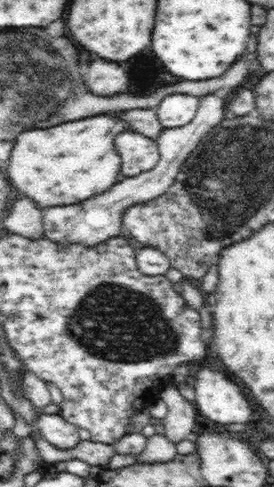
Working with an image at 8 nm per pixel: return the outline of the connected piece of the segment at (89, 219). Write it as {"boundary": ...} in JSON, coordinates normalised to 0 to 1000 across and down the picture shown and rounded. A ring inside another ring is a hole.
{"boundary":[[[796,189],[788,191],[792,195],[774,191],[723,199],[723,228],[686,255],[650,263],[599,265],[584,279],[562,283],[584,320],[555,349],[526,351],[493,363],[460,363],[394,390],[299,415],[241,423],[179,423],[153,431],[161,489],[212,497],[219,503],[281,497],[307,505],[347,505],[445,480],[453,476],[453,468],[445,468],[453,431],[467,431],[489,419],[547,415],[573,402],[599,398],[642,370],[693,314],[723,300],[730,285],[745,283],[792,255],[818,246],[825,232],[825,224],[818,224],[825,218],[821,189],[807,189],[803,195]]]}

